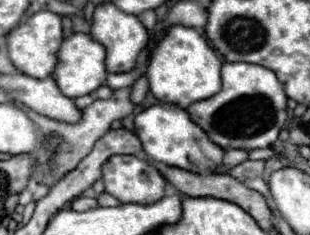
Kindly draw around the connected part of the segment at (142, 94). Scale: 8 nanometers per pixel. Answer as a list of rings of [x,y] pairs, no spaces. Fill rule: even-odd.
[[[140,75],[140,77],[136,79],[136,83],[130,87],[130,101],[132,101],[134,105],[142,105],[144,99],[146,99],[148,89],[150,89],[150,87],[148,87],[146,75]]]

